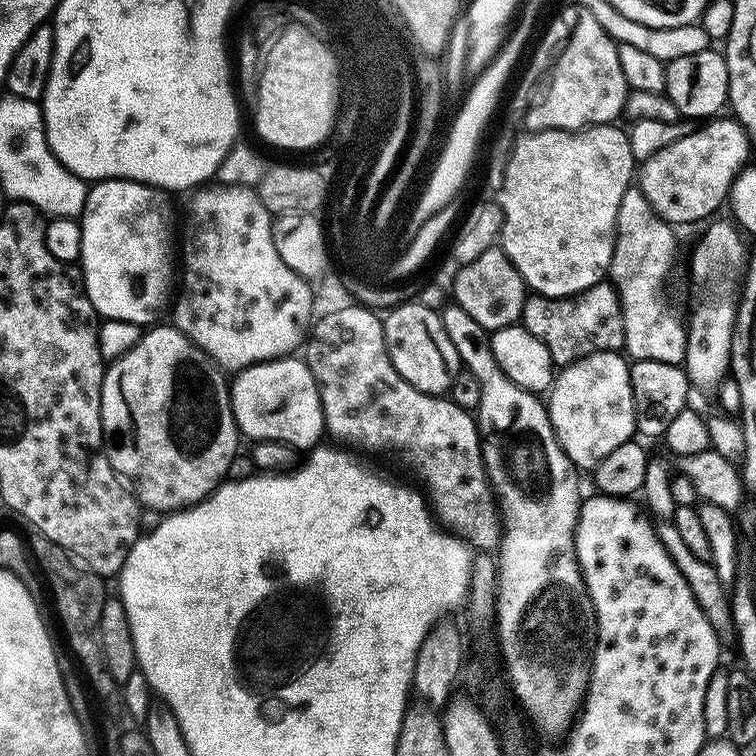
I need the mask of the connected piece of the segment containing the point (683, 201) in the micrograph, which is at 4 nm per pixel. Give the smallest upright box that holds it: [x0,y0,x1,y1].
[638,118,749,226]

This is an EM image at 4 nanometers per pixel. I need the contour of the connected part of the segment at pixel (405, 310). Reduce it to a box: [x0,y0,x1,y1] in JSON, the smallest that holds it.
[383,300,462,396]

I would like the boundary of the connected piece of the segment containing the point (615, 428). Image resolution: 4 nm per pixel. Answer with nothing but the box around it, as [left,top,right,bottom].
[546,352,637,469]

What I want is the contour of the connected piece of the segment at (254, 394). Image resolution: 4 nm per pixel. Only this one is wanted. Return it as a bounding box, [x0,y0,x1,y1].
[230,358,326,450]

